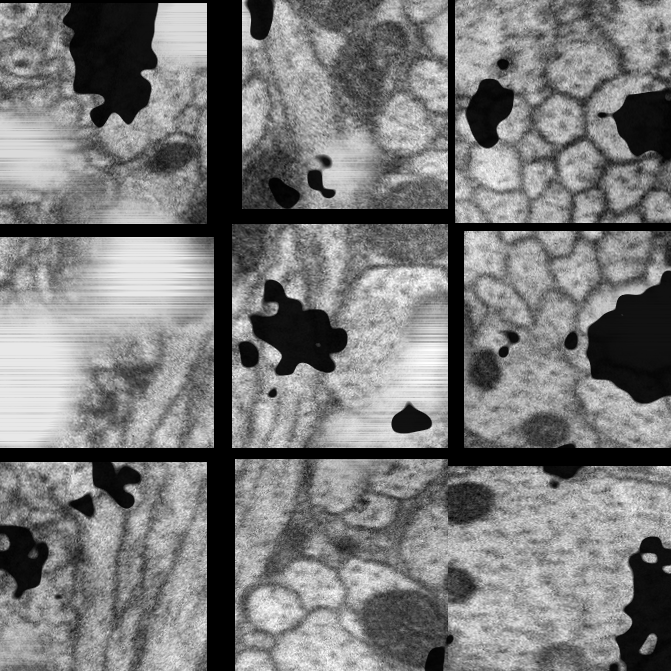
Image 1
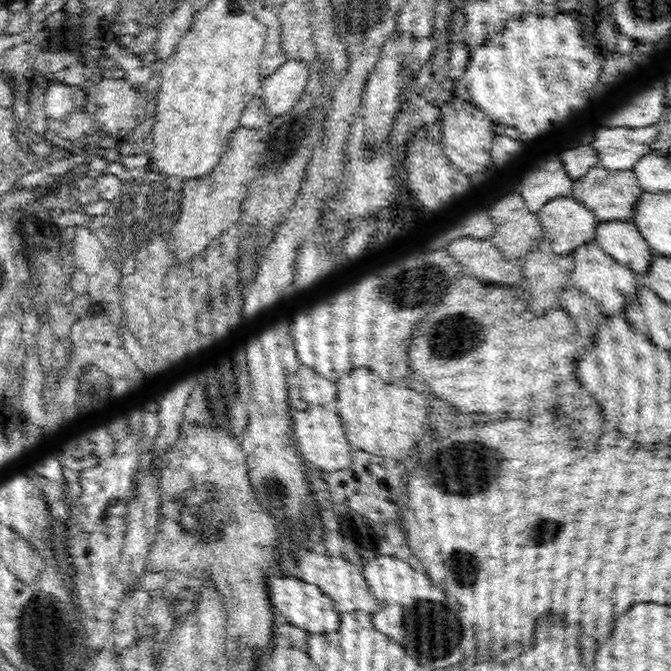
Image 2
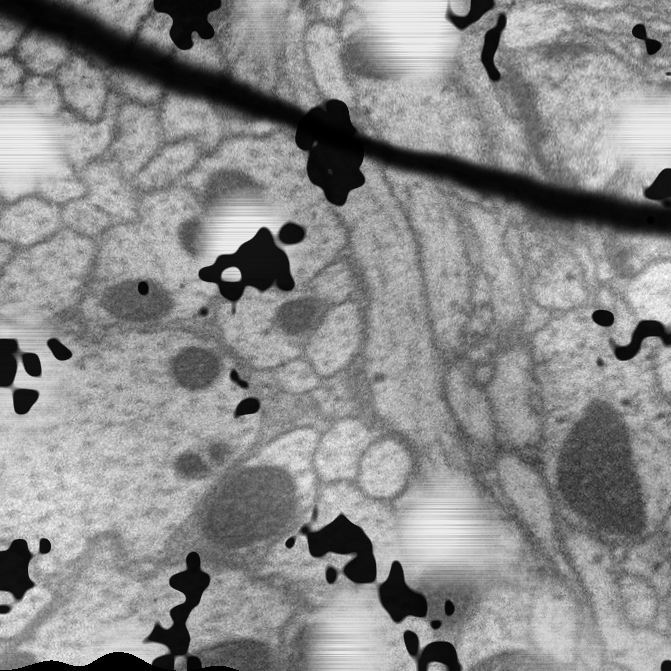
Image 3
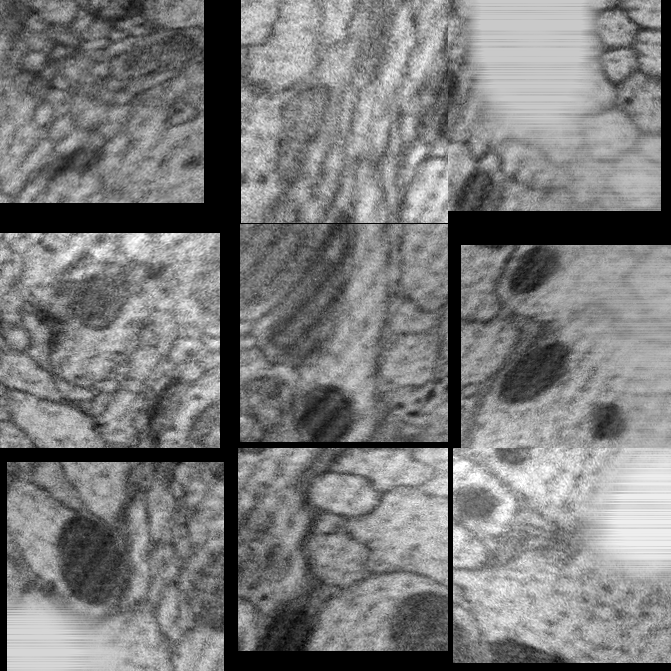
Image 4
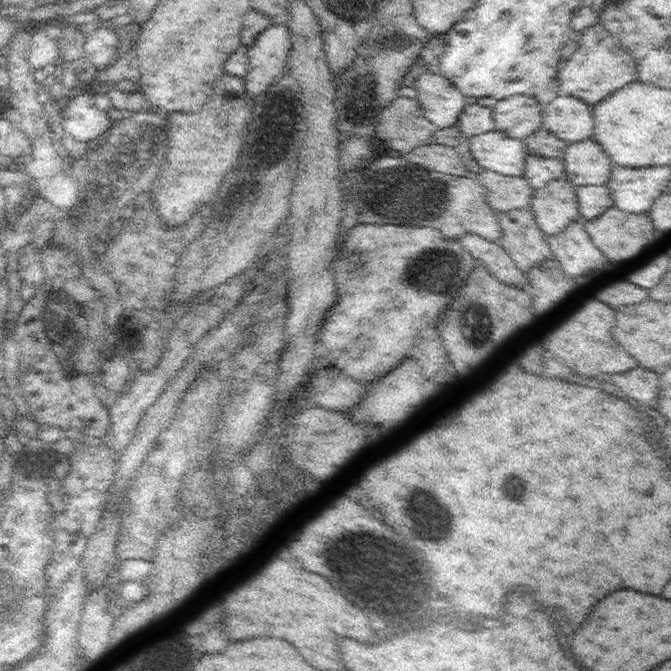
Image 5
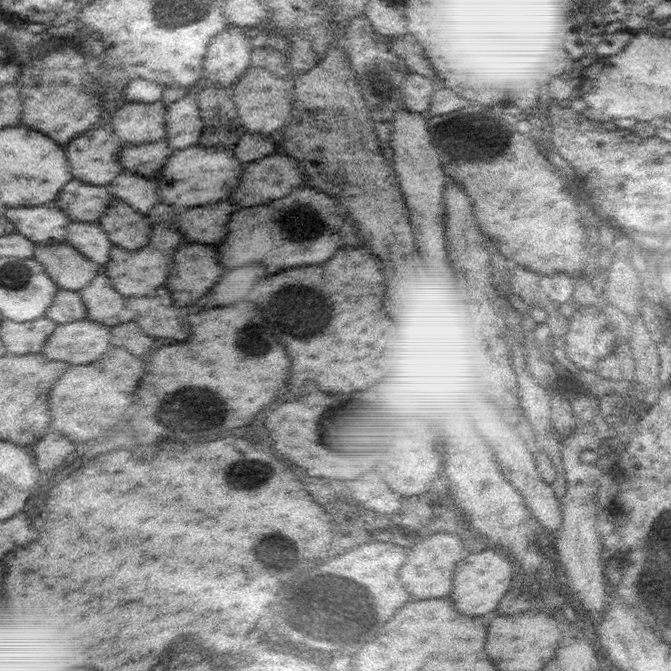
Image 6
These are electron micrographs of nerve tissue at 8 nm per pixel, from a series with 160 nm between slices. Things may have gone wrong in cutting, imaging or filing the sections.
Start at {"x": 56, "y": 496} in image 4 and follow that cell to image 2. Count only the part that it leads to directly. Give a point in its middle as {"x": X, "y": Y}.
{"x": 23, "y": 562}

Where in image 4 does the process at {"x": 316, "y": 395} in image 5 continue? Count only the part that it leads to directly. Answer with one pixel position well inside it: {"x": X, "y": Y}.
{"x": 403, "y": 317}

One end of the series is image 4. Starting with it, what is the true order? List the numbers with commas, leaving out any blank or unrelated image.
4, 2, 5, 1, 3, 6

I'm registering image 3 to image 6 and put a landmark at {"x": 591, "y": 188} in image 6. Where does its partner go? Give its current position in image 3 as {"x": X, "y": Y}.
{"x": 533, "y": 123}

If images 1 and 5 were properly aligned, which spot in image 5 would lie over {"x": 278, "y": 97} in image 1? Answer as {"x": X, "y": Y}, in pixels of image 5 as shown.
{"x": 288, "y": 75}

